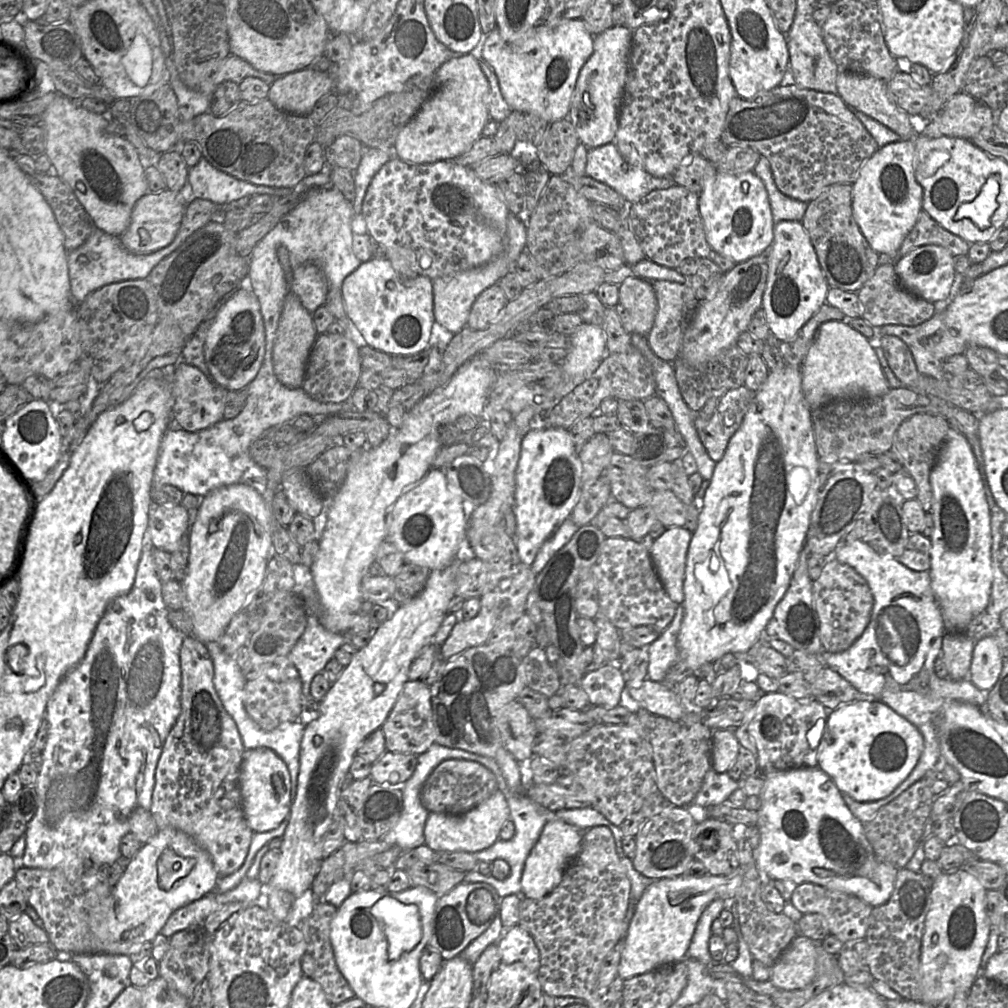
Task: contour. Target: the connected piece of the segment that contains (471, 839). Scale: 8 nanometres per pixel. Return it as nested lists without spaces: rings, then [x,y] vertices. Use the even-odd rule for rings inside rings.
[[[498,789],[486,801],[462,815],[429,812],[424,826],[425,844],[436,853],[476,853],[491,847],[498,839],[503,824],[510,819],[510,809],[503,793]]]

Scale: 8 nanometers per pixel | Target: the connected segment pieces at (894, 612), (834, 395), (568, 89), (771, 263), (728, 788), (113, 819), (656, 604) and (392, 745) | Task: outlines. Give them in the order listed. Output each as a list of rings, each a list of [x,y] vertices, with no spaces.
[[[863,538],[847,545],[838,543],[833,557],[865,578],[873,594],[874,605],[867,628],[847,650],[840,653],[823,651],[819,656],[824,665],[840,674],[865,696],[860,699],[873,699],[886,704],[913,724],[924,740],[916,766],[887,797],[874,802],[858,802],[842,793],[850,812],[865,824],[873,819],[880,808],[924,778],[927,771],[940,763],[936,718],[944,704],[960,701],[986,709],[988,691],[981,691],[969,679],[940,679],[935,674],[934,663],[940,656],[943,637],[949,631],[945,629],[940,607],[932,591],[929,571],[914,571],[892,556],[880,555]]]
[[[845,319],[826,321],[819,326],[818,330],[816,331],[816,336],[814,338],[814,341],[812,345],[810,346],[802,364],[802,390],[803,390],[805,399],[812,410],[812,422],[813,422],[813,411],[830,402],[837,401],[837,400],[877,398],[886,394],[890,389],[891,388],[883,373],[882,367],[875,353],[875,350],[870,345],[869,340],[864,335],[862,335],[859,331],[855,330],[854,328],[852,328],[848,322],[845,322]]]
[[[582,19],[558,25],[538,23],[522,41],[508,43],[495,27],[484,40],[482,56],[494,70],[511,110],[533,113],[549,124],[566,118],[581,68],[592,55],[594,36]]]
[[[801,221],[774,224],[773,241],[767,251],[768,274],[762,309],[772,333],[780,342],[792,342],[799,330],[825,303],[830,288],[815,249]]]
[[[711,768],[706,773],[699,792],[689,805],[696,804],[708,808],[721,804],[739,788],[739,781],[733,780],[726,772],[717,773]]]
[[[146,531],[131,590],[108,604],[84,658],[64,676],[48,701],[48,737],[34,785],[38,807],[27,823],[23,867],[78,869],[110,866],[121,858],[120,841],[129,833],[131,813],[136,808],[151,808],[156,766],[165,740],[181,712],[179,653],[184,638],[168,620],[162,581],[153,560],[154,548]]]
[[[606,538],[592,566],[592,574],[599,596],[598,617],[608,620],[618,630],[649,626],[662,633],[672,621],[678,604],[665,591],[649,552],[639,541]]]
[[[407,680],[381,730],[389,752],[420,755],[435,743],[430,687],[422,680]]]

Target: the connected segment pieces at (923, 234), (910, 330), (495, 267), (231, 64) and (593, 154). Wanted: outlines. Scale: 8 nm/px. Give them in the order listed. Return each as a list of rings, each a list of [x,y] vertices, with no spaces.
[[[922,210],[913,229],[904,239],[897,257],[891,259],[891,262],[895,263],[897,259],[912,250],[926,245],[941,246],[947,249],[954,257],[968,255],[970,248],[968,242],[944,229]]]
[[[945,311],[935,312],[929,320],[916,326],[884,325],[881,327],[881,336],[884,334],[896,336],[904,341],[913,355],[918,372],[936,379],[946,379],[942,368],[944,359],[954,354],[964,354],[967,346],[957,331],[946,325]]]
[[[509,214],[503,248],[485,264],[450,276],[432,280],[434,320],[452,334],[459,333],[467,325],[473,303],[487,288],[514,270],[523,249],[526,249],[527,227],[516,215]]]
[[[230,53],[214,73],[213,83],[215,87],[225,81],[232,81],[239,85],[246,77],[256,77],[271,85],[280,76],[256,70],[247,61]]]
[[[613,142],[588,148],[585,174],[614,189],[626,201],[627,205],[637,203],[653,190],[666,189],[676,184],[671,176],[655,177],[623,156]]]

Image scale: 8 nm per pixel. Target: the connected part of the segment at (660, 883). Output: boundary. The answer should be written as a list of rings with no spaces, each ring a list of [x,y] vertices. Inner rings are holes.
[[[739,866],[727,876],[711,876],[707,873],[703,877],[682,875],[655,880],[636,904],[625,937],[618,977],[626,980],[683,961],[687,957],[697,922],[703,911],[716,899],[733,899],[742,881],[743,871]]]

